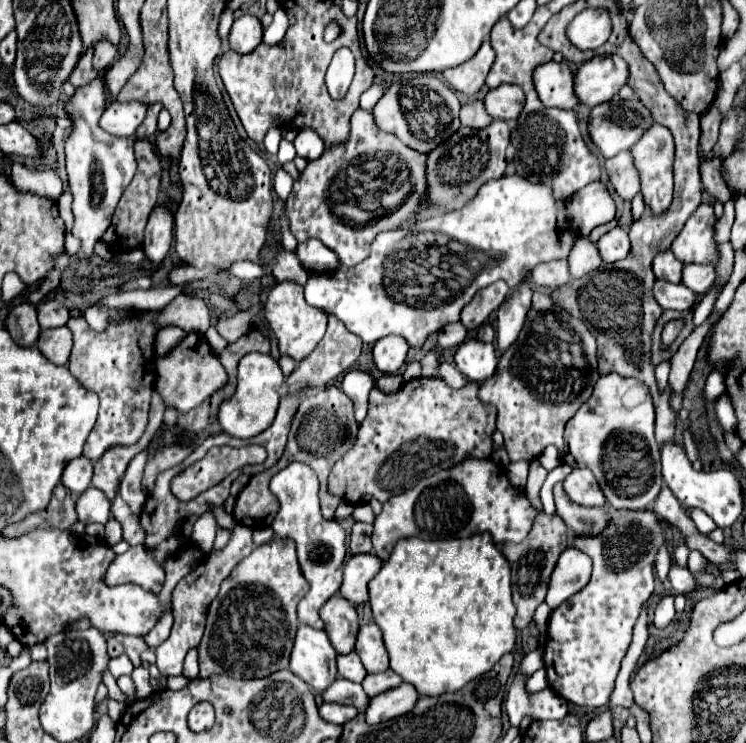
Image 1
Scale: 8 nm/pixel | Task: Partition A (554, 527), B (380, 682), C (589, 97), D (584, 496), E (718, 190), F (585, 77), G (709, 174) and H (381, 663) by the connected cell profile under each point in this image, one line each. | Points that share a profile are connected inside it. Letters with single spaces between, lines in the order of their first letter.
A
B
C F
D
E G
H

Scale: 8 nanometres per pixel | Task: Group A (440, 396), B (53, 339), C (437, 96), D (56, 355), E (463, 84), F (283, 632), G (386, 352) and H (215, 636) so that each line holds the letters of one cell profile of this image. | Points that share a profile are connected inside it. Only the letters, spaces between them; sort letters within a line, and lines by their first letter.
A
B D
C
E
F H
G

